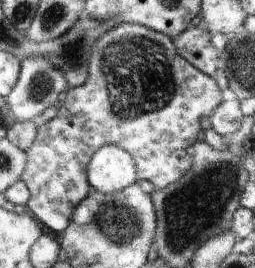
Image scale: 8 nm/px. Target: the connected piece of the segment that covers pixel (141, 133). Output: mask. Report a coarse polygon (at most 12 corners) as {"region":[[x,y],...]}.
{"region":[[138,24],[38,126],[27,209],[59,236],[104,145],[156,190],[226,95]]}

